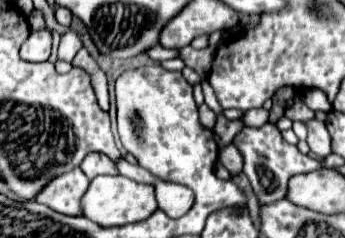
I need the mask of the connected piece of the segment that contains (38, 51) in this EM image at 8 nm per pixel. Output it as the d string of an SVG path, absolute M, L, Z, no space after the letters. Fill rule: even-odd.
M48 29L30 31L28 39L20 47L20 57L24 61L46 61L50 57L52 35Z

